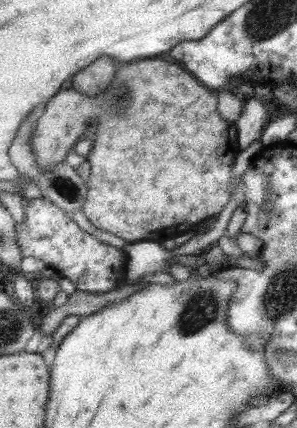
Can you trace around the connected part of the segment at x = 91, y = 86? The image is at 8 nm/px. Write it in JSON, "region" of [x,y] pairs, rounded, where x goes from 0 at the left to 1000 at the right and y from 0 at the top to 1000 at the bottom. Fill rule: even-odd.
{"region":[[[350,131],[316,143],[290,161],[239,182],[242,206],[290,222],[330,222],[384,189],[384,161],[391,157],[384,136]]]}

